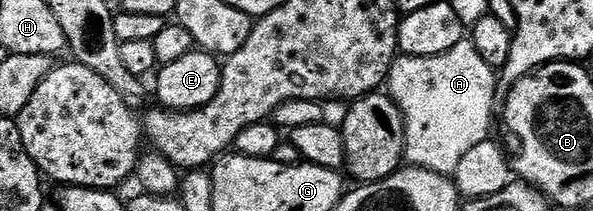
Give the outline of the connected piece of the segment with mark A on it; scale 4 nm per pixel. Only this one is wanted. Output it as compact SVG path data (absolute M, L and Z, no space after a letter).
M463 40L445 54L412 58L400 56L388 71L386 93L404 118L404 156L408 166L451 175L458 160L474 144L489 137L492 97L496 94L493 67L478 56L474 44Z

